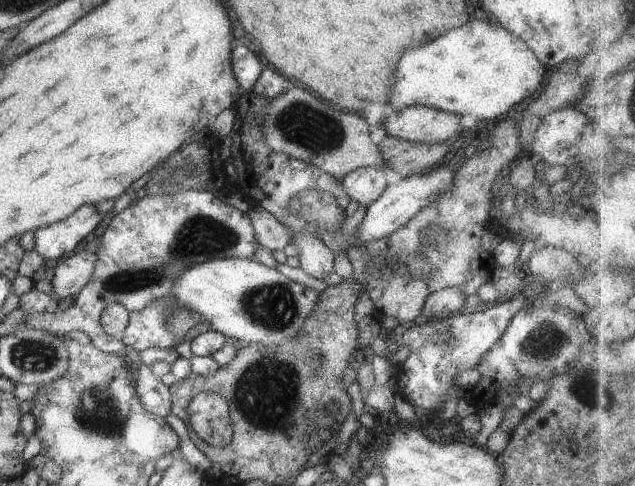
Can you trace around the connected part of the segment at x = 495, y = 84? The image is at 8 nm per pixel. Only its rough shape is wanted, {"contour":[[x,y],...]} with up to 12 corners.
{"contour":[[484,17],[405,52],[384,108],[494,121],[541,90]]}

